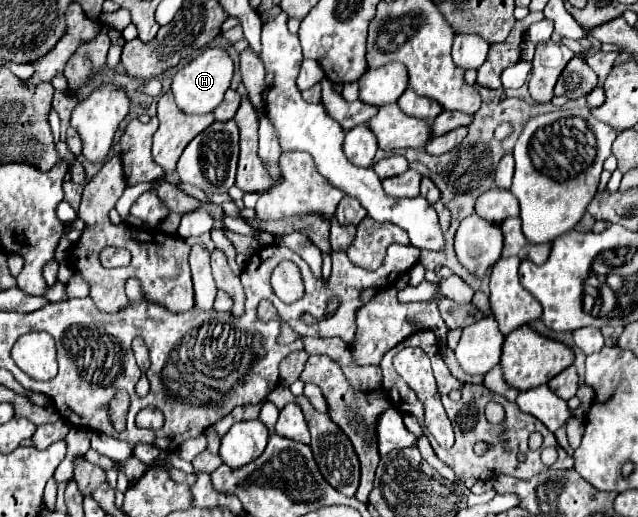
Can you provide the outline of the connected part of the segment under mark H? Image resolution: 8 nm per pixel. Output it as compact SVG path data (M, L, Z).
M207 47L199 57L195 57L191 63L177 71L177 75L173 77L171 91L175 95L177 107L183 113L203 115L211 113L223 101L223 95L229 89L231 79L233 79L233 59L229 57L229 53L219 47Z

